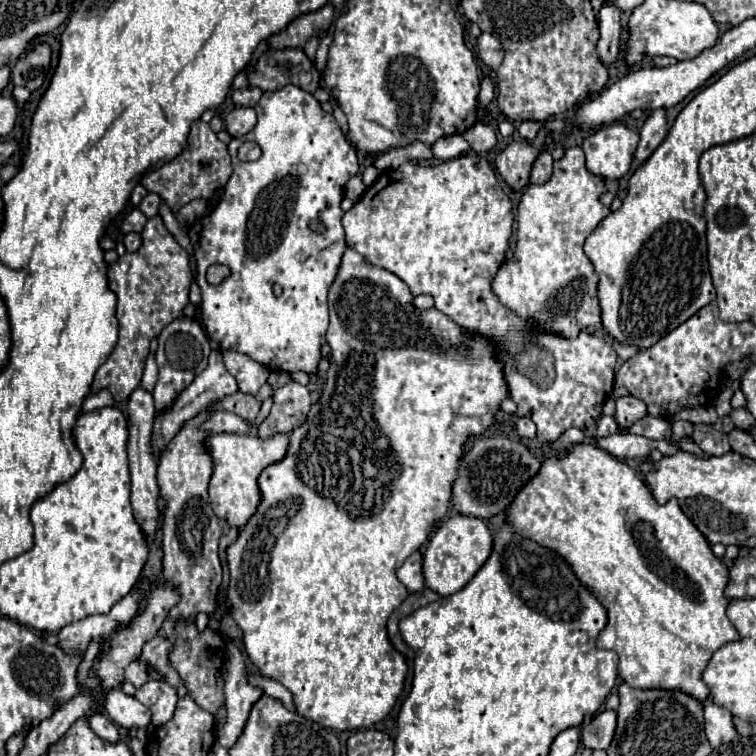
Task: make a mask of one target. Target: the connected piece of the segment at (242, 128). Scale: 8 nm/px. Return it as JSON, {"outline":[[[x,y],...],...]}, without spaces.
{"outline":[[[235,108],[227,118],[225,118],[225,128],[233,138],[245,136],[249,130],[253,130],[257,122],[257,114],[253,108]]]}

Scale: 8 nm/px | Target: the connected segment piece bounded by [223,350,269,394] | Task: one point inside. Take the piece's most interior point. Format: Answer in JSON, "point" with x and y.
{"point":[250,375]}

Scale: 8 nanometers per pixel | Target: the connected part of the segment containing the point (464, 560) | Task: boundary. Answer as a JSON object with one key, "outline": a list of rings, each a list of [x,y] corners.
{"outline":[[[451,516],[445,520],[437,532],[431,536],[427,548],[423,550],[423,576],[425,584],[437,592],[439,596],[451,596],[463,588],[471,576],[485,564],[491,554],[491,532],[483,520],[475,520],[473,516]]]}

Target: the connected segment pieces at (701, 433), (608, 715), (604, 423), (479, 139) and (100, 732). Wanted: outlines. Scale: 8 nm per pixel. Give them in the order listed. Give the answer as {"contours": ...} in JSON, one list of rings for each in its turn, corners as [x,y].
{"contours":[[[[697,424],[695,426],[693,440],[709,456],[723,456],[723,454],[727,454],[731,450],[729,448],[729,442],[727,442],[727,434],[721,434],[721,432],[713,430],[707,424]]],[[[605,710],[601,714],[597,714],[585,728],[581,734],[581,742],[585,748],[599,748],[599,750],[607,750],[611,740],[613,740],[613,732],[615,732],[615,712],[613,710]]],[[[601,415],[597,420],[596,435],[597,437],[606,437],[614,434],[619,430],[618,425],[612,416]]],[[[477,122],[473,128],[469,128],[463,136],[471,144],[471,150],[481,154],[489,152],[497,144],[497,134],[492,126]]],[[[103,714],[91,716],[91,718],[89,718],[89,724],[91,724],[93,732],[95,732],[101,740],[111,742],[111,744],[117,744],[117,742],[121,740],[121,738],[119,738],[119,732],[117,732],[117,726],[115,726],[109,718],[105,718]]]]}

